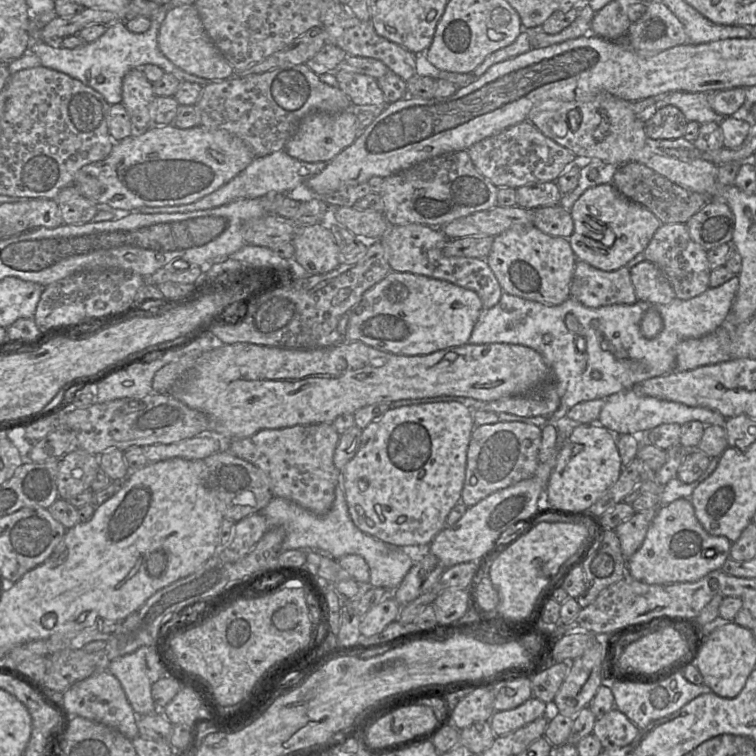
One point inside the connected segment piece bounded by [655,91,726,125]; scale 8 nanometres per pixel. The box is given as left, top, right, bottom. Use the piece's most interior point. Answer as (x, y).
(694, 105)

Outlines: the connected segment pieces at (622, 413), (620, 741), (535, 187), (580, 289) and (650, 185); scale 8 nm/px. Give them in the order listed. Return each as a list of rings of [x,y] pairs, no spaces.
[[[631,388],[621,390],[605,398],[598,421],[600,425],[603,425],[614,434],[633,435],[635,432],[647,432],[661,424],[677,423],[682,425],[689,421],[700,421],[705,426],[719,425],[724,427],[726,418],[719,412],[709,408],[688,406],[680,402],[642,395]]]
[[[613,708],[600,718],[596,718],[592,734],[601,742],[603,748],[622,748],[633,742],[640,729],[617,708]]]
[[[556,181],[533,182],[516,189],[517,206],[533,211],[560,204],[562,193]]]
[[[578,259],[570,294],[570,297],[590,308],[634,304],[638,301],[631,282],[630,269],[626,266],[615,271],[604,271]]]
[[[627,162],[618,167],[612,184],[627,198],[649,209],[662,224],[685,224],[711,199],[686,189],[639,162]]]

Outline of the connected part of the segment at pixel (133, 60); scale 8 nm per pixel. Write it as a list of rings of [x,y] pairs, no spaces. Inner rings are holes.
[[[152,19],[150,28],[144,33],[133,33],[126,27],[124,21],[116,21],[107,25],[105,33],[91,43],[83,46],[67,49],[54,48],[44,42],[32,42],[29,50],[20,58],[7,63],[10,75],[24,69],[43,66],[80,80],[83,84],[99,92],[105,100],[114,105],[122,102],[122,81],[124,76],[134,68],[141,69],[147,64],[154,64],[177,77],[181,82],[192,82],[205,86],[212,83],[220,83],[226,79],[205,79],[187,73],[174,65],[158,47],[158,33],[161,23],[158,19]]]

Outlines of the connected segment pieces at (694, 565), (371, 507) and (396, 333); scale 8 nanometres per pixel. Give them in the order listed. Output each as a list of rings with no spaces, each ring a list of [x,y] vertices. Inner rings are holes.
[[[679,498],[658,508],[644,541],[638,550],[627,560],[628,573],[636,580],[646,584],[669,584],[696,582],[709,572],[721,569],[729,558],[732,542],[725,536],[709,534],[697,519],[690,498]]]
[[[459,402],[429,403],[390,409],[380,419],[370,423],[362,431],[361,446],[357,454],[346,464],[342,471],[342,484],[349,515],[356,527],[387,544],[409,549],[409,551],[419,546],[429,546],[434,537],[446,527],[448,514],[461,500],[467,464],[467,451],[474,428],[472,410]]]
[[[391,270],[349,312],[344,342],[359,341],[395,355],[424,356],[466,344],[483,309],[473,290],[445,280]]]

